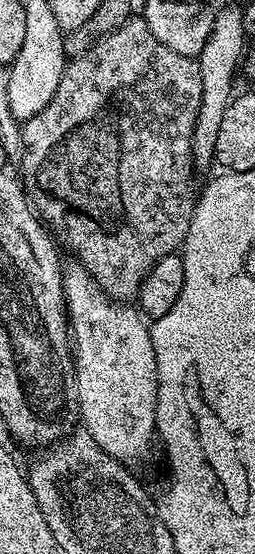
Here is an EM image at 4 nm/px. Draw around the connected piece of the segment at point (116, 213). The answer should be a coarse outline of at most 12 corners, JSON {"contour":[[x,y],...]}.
{"contour":[[142,16],[22,123],[21,185],[130,303],[197,201],[198,61]]}

